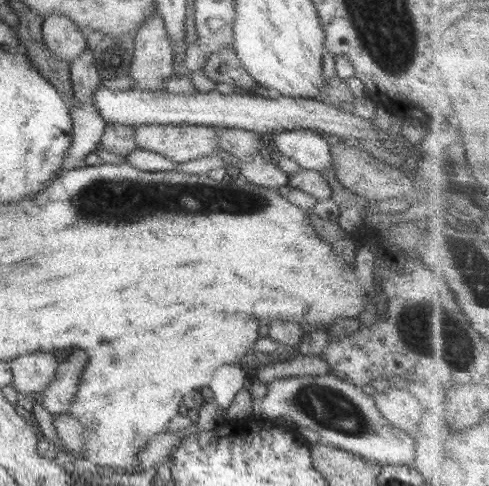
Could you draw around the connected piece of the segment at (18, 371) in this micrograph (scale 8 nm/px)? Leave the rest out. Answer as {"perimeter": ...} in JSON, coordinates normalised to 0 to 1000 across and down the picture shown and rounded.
{"perimeter":[[[67,724],[53,733],[27,737],[20,757],[27,770],[27,796],[53,819],[100,796],[117,772],[125,735],[106,724]]]}

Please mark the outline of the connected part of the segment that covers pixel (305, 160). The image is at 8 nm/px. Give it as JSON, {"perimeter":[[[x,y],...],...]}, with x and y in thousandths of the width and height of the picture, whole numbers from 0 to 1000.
{"perimeter":[[[630,265],[573,270],[560,276],[564,305],[577,319],[626,350],[654,352],[679,340],[675,300],[652,272]]]}

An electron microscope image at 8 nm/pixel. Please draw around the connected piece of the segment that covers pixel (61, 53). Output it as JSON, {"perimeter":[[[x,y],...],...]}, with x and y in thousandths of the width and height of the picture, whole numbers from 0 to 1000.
{"perimeter":[[[104,29],[88,37],[92,97],[127,128],[145,128],[180,99],[176,72],[135,33]]]}

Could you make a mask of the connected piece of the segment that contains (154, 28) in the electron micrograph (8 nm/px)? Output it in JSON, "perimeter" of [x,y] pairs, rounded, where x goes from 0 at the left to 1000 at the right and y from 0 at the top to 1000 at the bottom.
{"perimeter":[[[323,23],[290,47],[274,78],[274,111],[264,154],[276,167],[276,181],[301,187],[337,185],[339,165],[362,150],[366,123]]]}

